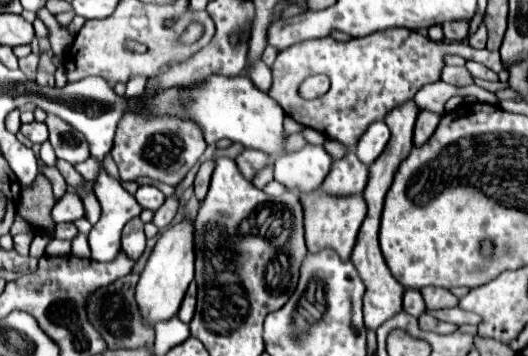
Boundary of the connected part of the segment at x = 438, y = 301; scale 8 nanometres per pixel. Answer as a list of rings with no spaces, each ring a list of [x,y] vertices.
[[[426,286],[420,290],[424,300],[426,300],[426,308],[428,310],[440,310],[440,308],[452,308],[458,306],[458,298],[446,290],[446,288],[434,288],[434,286]]]

